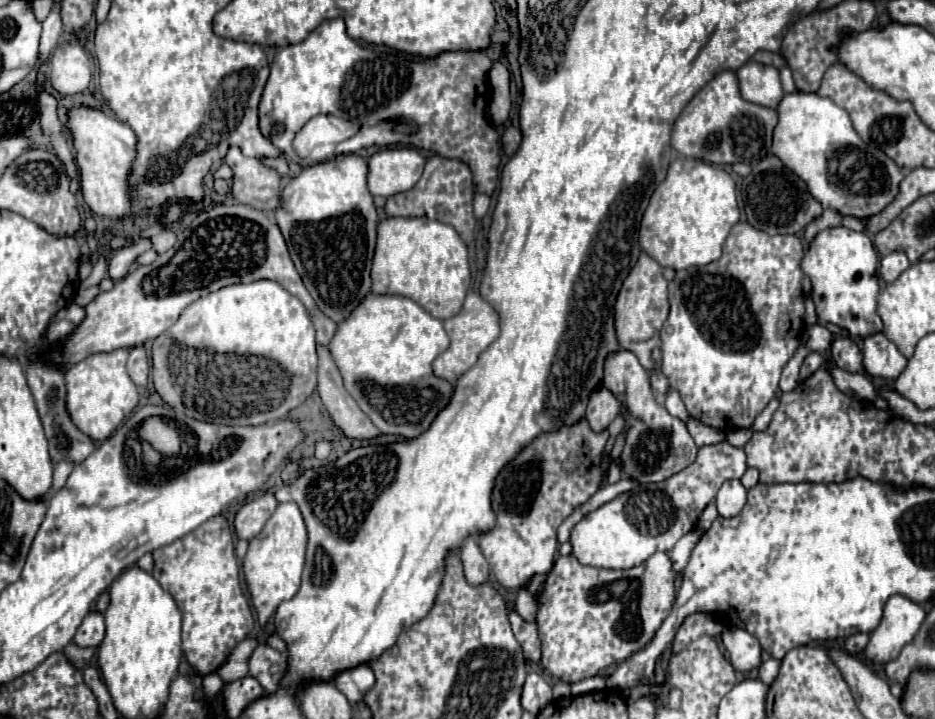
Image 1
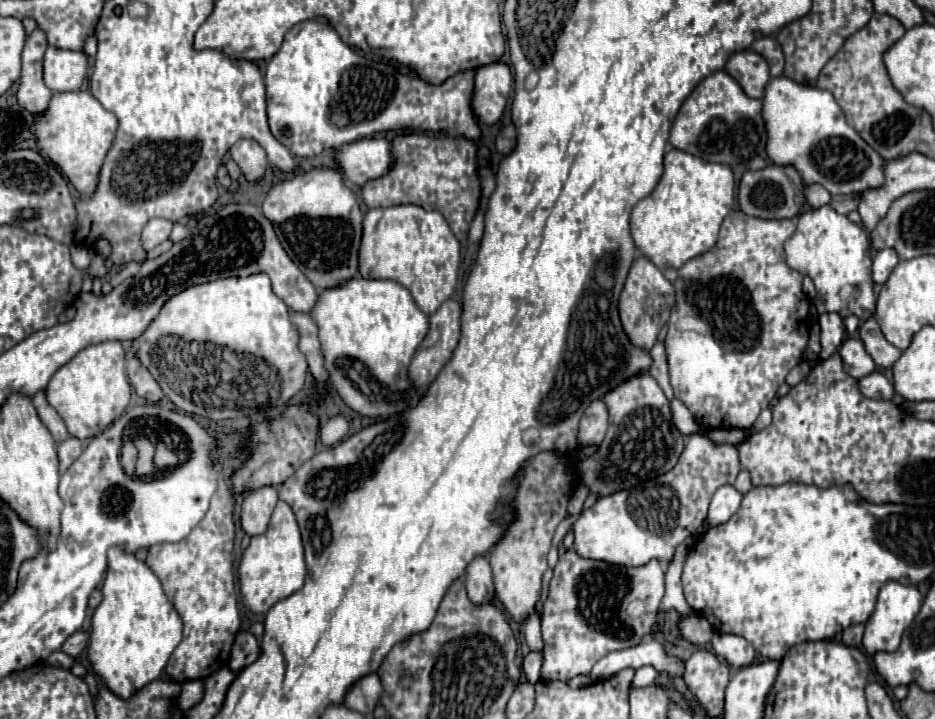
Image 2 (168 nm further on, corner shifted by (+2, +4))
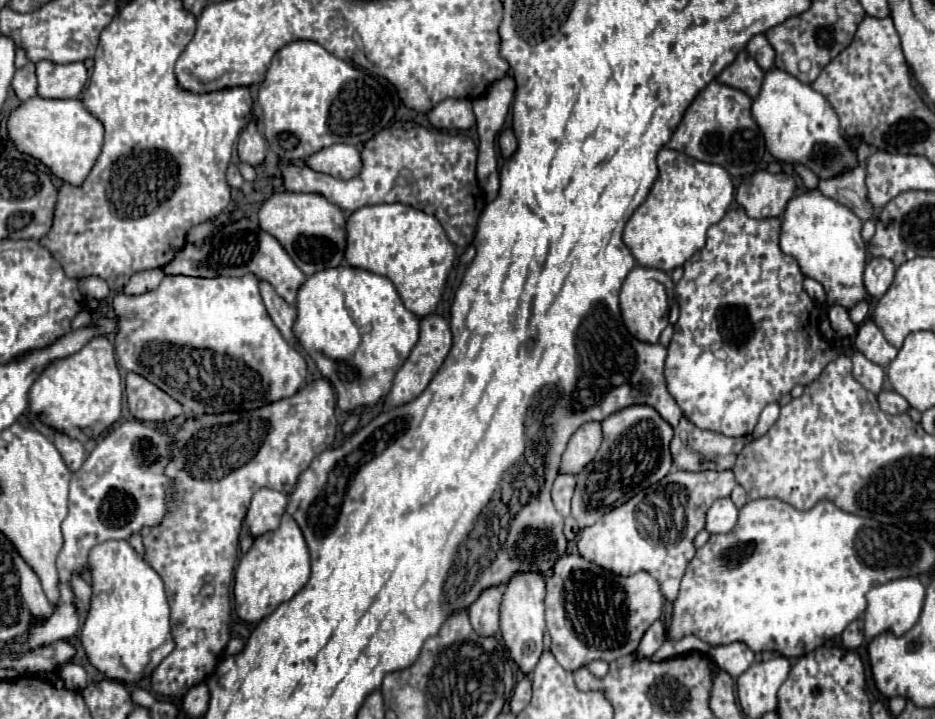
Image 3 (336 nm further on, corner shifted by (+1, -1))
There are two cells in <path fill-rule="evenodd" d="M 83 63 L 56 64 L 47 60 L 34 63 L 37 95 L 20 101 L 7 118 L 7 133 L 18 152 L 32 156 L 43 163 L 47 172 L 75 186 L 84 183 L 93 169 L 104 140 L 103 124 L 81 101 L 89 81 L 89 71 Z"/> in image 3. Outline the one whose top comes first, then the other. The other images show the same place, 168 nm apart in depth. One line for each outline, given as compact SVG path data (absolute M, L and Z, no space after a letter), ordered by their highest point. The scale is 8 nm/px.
M84 62L69 64L34 63L37 78L37 95L45 99L78 99L89 81Z
M35 95L28 100L20 101L7 118L7 133L18 152L32 156L43 163L43 168L51 172L63 183L75 186L84 183L97 157L101 155L104 140L104 128L100 120L85 109L81 98L78 99L45 99Z

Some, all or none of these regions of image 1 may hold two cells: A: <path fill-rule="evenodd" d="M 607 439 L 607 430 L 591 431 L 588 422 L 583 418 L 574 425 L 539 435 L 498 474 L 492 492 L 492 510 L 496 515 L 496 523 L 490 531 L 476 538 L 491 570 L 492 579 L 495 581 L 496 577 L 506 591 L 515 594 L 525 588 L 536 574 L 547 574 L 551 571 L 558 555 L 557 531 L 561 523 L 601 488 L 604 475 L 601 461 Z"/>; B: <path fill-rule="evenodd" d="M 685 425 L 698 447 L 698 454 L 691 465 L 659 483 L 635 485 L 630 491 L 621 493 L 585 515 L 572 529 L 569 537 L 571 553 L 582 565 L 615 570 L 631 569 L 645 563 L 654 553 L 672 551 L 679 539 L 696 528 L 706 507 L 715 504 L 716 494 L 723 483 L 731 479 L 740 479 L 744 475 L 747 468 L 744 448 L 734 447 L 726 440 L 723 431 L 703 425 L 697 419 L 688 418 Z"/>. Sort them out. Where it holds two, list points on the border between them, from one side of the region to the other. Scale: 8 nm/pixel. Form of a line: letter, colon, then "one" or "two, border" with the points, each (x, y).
A: one
B: two, border (725, 440), (705, 444), (698, 448)

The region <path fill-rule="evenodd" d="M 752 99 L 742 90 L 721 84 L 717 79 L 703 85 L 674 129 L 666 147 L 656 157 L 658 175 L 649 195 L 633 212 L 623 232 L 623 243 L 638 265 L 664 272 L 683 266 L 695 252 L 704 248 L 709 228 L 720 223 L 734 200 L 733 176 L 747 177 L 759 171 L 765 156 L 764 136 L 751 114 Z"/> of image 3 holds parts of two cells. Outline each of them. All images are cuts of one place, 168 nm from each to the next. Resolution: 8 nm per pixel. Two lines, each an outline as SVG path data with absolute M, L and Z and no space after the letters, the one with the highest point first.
M713 79L697 93L666 147L700 162L719 164L731 177L751 176L759 171L766 147L759 125L753 120L751 104L752 99L742 90Z
M669 147L659 150L656 157L658 175L649 195L633 212L623 232L623 243L629 248L638 265L646 268L657 268L664 272L683 266L695 252L704 248L709 228L720 223L734 200L735 187L731 175L719 164L700 162Z

